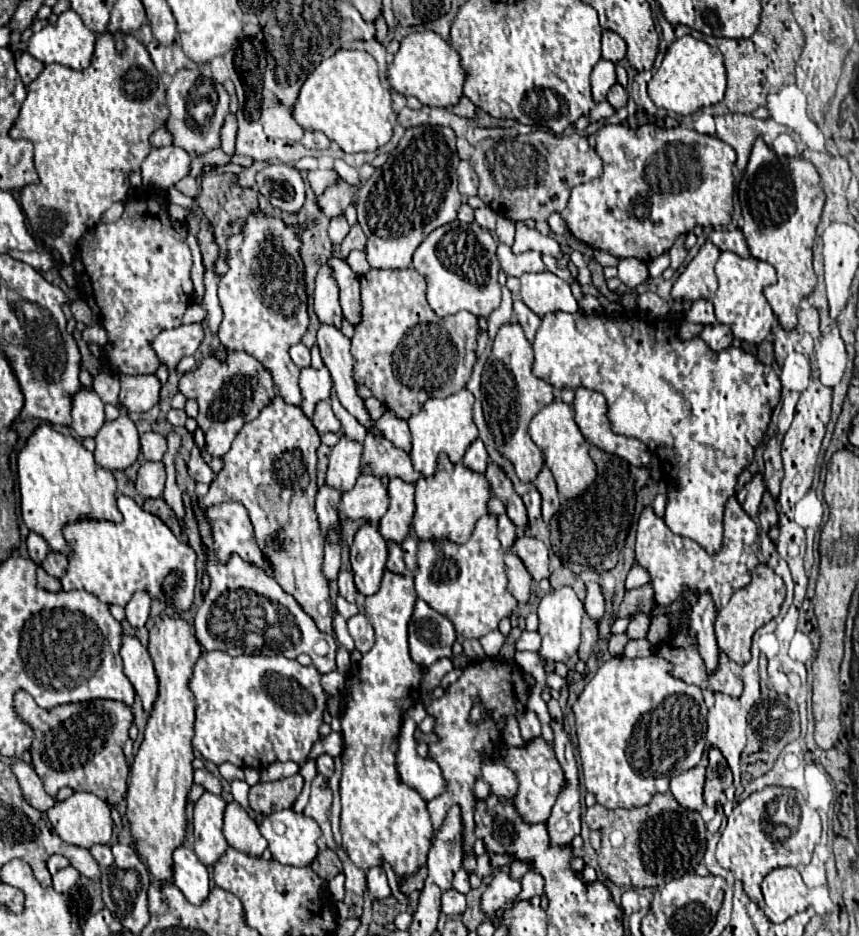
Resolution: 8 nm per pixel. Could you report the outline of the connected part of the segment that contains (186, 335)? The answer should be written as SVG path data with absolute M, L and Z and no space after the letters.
M202 323L182 325L178 329L162 331L158 339L154 339L154 351L158 351L158 357L168 367L176 367L176 363L186 357L194 355L204 339L204 327Z

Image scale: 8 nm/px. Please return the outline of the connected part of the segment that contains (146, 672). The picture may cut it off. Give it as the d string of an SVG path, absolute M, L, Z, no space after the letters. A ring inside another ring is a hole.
M124 635L120 655L124 659L124 675L134 685L136 695L142 699L144 711L150 713L158 699L158 677L154 673L154 665L148 649L140 645L136 637Z

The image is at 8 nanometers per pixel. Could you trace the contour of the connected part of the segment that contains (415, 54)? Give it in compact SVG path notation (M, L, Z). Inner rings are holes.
M412 33L404 37L398 53L394 55L392 65L388 67L388 83L400 95L416 97L426 107L454 107L462 97L462 87L468 79L466 69L462 67L460 55L452 49L440 35Z

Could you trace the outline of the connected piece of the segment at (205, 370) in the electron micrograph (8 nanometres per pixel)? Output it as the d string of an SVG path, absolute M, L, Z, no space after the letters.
M226 351L224 359L218 359L216 355L204 357L196 369L182 375L178 391L186 395L186 399L198 401L200 411L196 423L204 431L206 451L212 457L226 455L244 423L254 421L276 397L276 385L270 369L244 351Z

